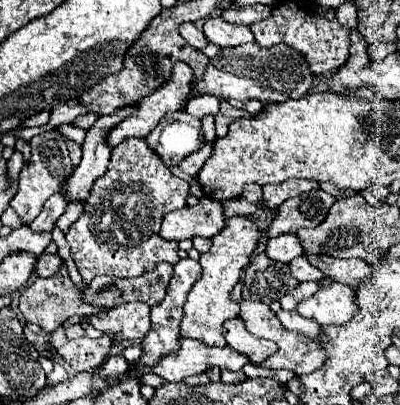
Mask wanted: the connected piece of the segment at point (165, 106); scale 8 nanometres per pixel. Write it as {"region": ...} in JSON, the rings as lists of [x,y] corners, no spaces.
{"region":[[[176,63],[170,81],[152,95],[144,97],[140,101],[140,107],[136,107],[136,111],[128,119],[112,127],[112,131],[108,133],[108,145],[116,147],[130,137],[144,139],[166,113],[180,111],[184,103],[182,97],[188,95],[190,79],[192,79],[192,69],[186,63]]]}

